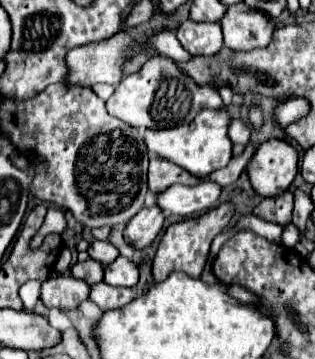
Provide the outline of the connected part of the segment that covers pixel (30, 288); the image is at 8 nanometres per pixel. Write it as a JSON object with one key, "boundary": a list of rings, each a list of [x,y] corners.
{"boundary":[[[26,281],[20,287],[20,299],[24,303],[24,311],[34,309],[34,305],[38,301],[38,295],[40,295],[40,285],[42,285],[42,281]]]}

